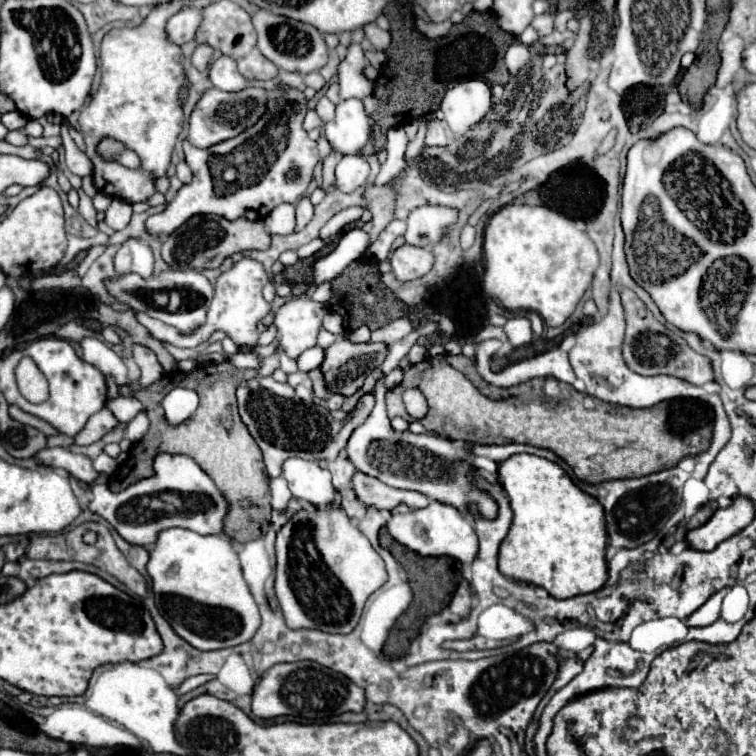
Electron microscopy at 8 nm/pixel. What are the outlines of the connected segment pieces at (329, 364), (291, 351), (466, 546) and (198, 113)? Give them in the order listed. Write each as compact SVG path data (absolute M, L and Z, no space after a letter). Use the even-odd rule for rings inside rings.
M338 337L326 349L324 363L320 365L328 389L344 397L356 393L364 385L366 375L382 365L386 353L386 343L350 343Z
M308 295L292 297L274 315L280 347L290 359L298 359L302 351L316 345L316 335L322 327L326 307L312 301Z
M430 501L428 507L410 511L406 515L394 513L392 519L388 521L386 529L398 543L406 545L408 549L412 549L424 557L448 555L448 557L460 559L464 565L472 565L474 553L478 553L478 537L474 533L472 523L468 519L464 519L464 515L460 515L454 507L438 503L438 501Z
M216 87L206 89L204 95L200 97L200 101L196 103L194 111L190 113L188 141L194 147L208 149L220 141L236 137L242 131L246 131L250 125L254 125L262 117L262 113L266 113L268 101L270 101L270 93L262 87L246 87L246 89L234 91L234 93L226 93Z

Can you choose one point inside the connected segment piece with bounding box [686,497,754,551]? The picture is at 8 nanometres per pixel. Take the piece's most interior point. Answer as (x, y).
(724, 523)

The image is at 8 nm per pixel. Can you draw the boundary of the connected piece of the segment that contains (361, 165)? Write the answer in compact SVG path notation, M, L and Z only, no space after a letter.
M344 155L336 167L336 185L340 191L350 193L366 183L368 173L368 161L362 155Z

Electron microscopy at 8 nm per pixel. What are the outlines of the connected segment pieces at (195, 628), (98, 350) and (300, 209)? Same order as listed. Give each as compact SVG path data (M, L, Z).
M172 527L158 535L158 541L150 553L148 573L152 577L154 599L156 607L162 617L172 625L172 629L186 639L192 647L200 651L214 651L224 647L234 647L252 639L260 625L258 605L242 577L242 569L238 563L238 555L232 549L231 539L218 537L218 535L198 535L190 529Z
M84 337L84 339L80 339L80 347L82 347L84 361L98 367L104 375L114 375L118 385L124 385L128 381L126 367L122 363L122 359L108 345L104 345L100 339Z
M302 197L296 203L296 223L298 223L298 229L302 229L312 219L312 213L314 213L314 205L310 203L310 197Z

